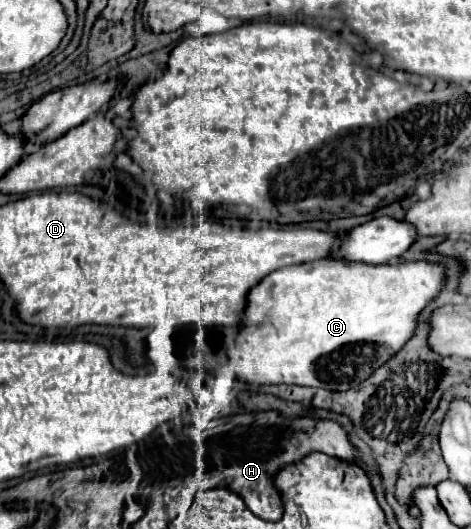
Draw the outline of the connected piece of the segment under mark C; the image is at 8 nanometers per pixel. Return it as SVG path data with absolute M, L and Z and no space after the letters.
M323 257L317 261L309 263L299 263L291 267L283 267L271 275L267 275L259 287L251 291L251 297L247 297L247 321L243 329L239 331L235 339L235 349L229 351L229 363L227 367L243 381L247 383L259 383L259 385L269 385L269 383L293 383L293 385L307 385L307 387L321 387L329 391L347 391L351 387L357 387L365 379L369 379L379 367L383 367L391 357L395 357L407 341L415 335L417 329L417 319L419 313L443 291L447 283L447 269L443 263L433 263L433 261L399 261L399 263L383 263L383 265L371 265L371 263L361 263L361 261L343 261L339 257Z

